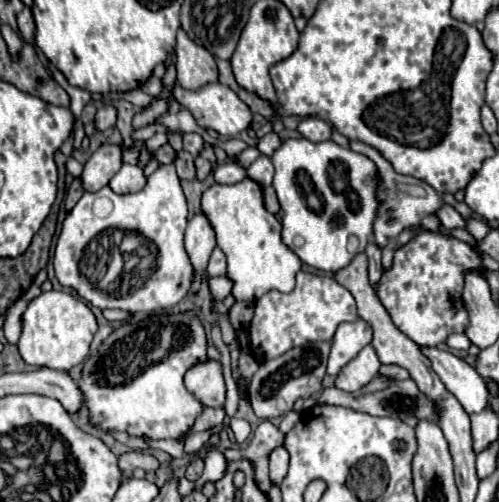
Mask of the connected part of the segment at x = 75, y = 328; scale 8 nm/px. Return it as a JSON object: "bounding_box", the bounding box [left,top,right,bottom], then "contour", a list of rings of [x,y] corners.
{"bounding_box":[18,291,98,369],"contour":[[[48,291],[30,301],[22,315],[22,337],[18,341],[20,355],[34,367],[72,369],[88,357],[90,343],[98,323],[90,307],[64,291]]]}

